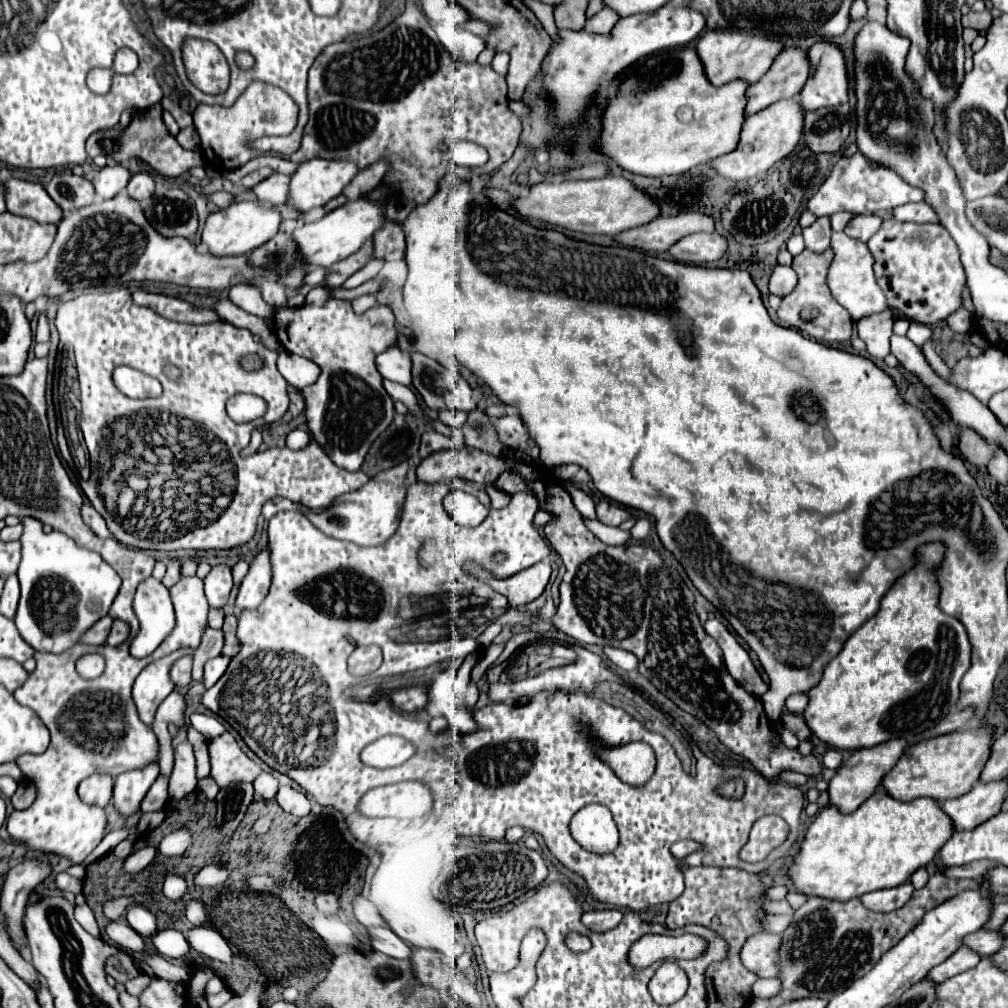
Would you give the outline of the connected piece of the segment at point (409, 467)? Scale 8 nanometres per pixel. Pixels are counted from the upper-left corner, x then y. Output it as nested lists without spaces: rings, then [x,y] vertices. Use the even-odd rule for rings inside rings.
[[[436,430],[424,432],[422,434],[422,444],[420,444],[420,452],[416,454],[416,458],[410,458],[390,470],[380,472],[378,476],[370,478],[370,482],[366,486],[362,486],[362,490],[350,492],[344,498],[340,498],[334,506],[322,510],[322,512],[312,512],[308,508],[304,508],[302,504],[294,504],[288,498],[270,498],[264,506],[262,506],[262,516],[264,520],[270,520],[274,514],[282,512],[282,510],[300,510],[318,530],[322,530],[326,536],[338,538],[338,540],[346,540],[358,546],[378,546],[384,544],[396,530],[400,524],[400,512],[406,500],[406,490],[418,482],[416,478],[416,468],[420,464],[422,458],[426,458],[430,452],[442,450],[444,448],[444,438],[442,434],[438,434]]]

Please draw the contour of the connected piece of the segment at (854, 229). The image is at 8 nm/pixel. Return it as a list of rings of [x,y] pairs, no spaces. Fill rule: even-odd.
[[[860,214],[860,216],[854,216],[848,226],[844,228],[844,232],[850,236],[850,238],[858,238],[862,242],[868,242],[882,226],[882,218],[876,216],[876,214]]]

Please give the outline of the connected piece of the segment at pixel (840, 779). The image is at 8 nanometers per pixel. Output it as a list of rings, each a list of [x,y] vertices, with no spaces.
[[[898,738],[898,740],[882,742],[882,746],[874,746],[870,750],[856,750],[850,756],[850,760],[844,766],[840,766],[836,776],[830,780],[830,786],[828,786],[830,804],[838,806],[840,812],[844,812],[844,814],[850,814],[858,806],[862,806],[866,802],[866,798],[870,798],[882,786],[882,778],[890,772],[890,768],[894,768],[898,758],[904,754],[906,744],[908,744],[906,740]]]

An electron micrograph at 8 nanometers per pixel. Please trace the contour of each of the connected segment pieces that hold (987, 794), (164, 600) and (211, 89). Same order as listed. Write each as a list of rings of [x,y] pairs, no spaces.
[[[1006,780],[976,782],[968,794],[954,800],[946,800],[942,808],[952,818],[956,832],[960,832],[972,830],[978,824],[996,816],[1002,810],[1004,800],[1006,800]]]
[[[146,578],[138,586],[134,612],[138,616],[140,630],[130,644],[130,654],[144,658],[152,654],[176,626],[170,594],[160,580]]]
[[[188,38],[182,48],[182,57],[186,74],[198,90],[206,94],[220,94],[228,88],[230,70],[226,58],[214,43]]]

